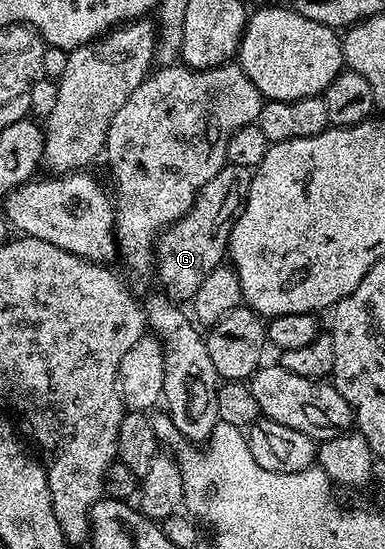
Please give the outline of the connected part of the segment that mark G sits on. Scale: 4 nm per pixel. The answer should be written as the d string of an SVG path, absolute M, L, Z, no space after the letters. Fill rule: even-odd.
M226 163L207 185L197 194L197 202L193 204L192 209L182 217L176 219L171 227L166 227L160 232L159 238L155 244L155 272L161 278L164 294L168 295L174 301L191 301L195 293L199 293L199 285L203 285L203 277L211 273L211 269L222 266L229 250L229 234L233 228L233 223L241 213L241 208L245 206L245 199L249 196L251 181L253 180L253 171L243 165L231 165Z

